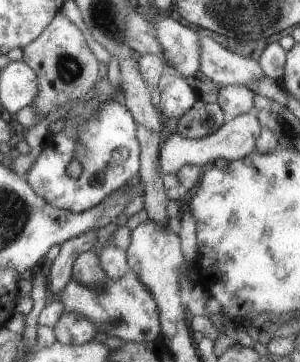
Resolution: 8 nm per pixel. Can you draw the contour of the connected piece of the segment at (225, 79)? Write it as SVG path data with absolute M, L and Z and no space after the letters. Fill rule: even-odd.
M200 36L199 76L222 85L248 87L250 82L265 76L258 60L229 52L209 36Z

